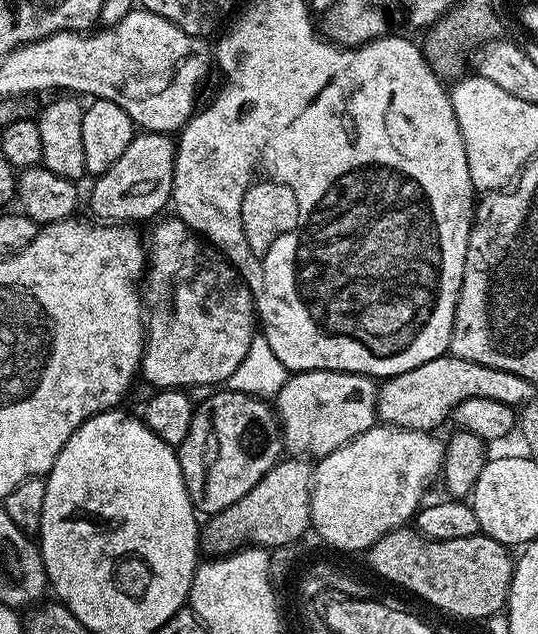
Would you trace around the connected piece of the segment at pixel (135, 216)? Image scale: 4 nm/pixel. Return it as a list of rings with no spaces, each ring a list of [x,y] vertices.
[[[137,132],[130,147],[122,151],[118,163],[93,180],[96,182],[92,185],[92,194],[86,197],[86,205],[88,201],[92,208],[91,216],[104,223],[151,222],[159,218],[165,212],[163,209],[169,208],[172,199],[175,158],[176,141],[169,134]]]

